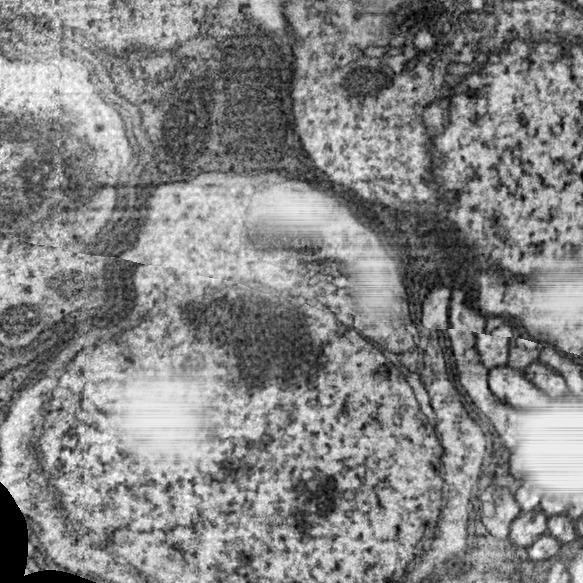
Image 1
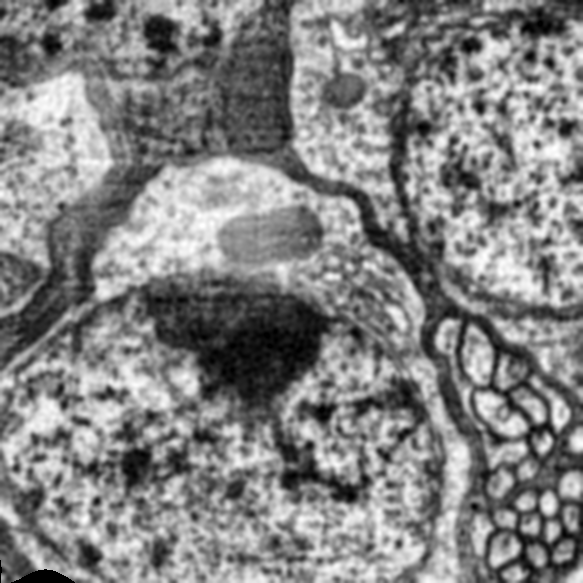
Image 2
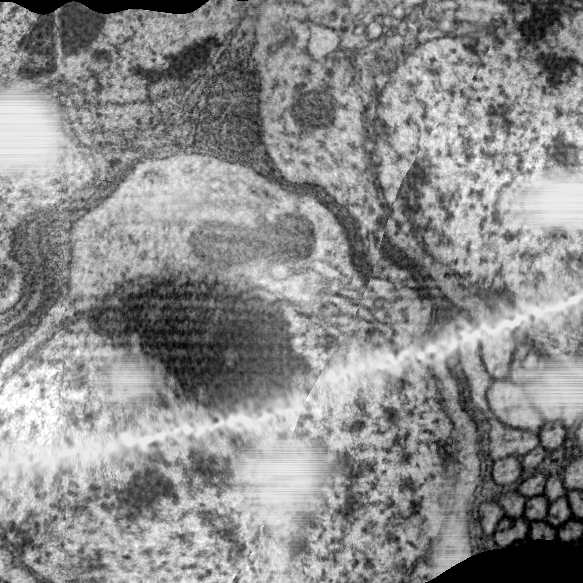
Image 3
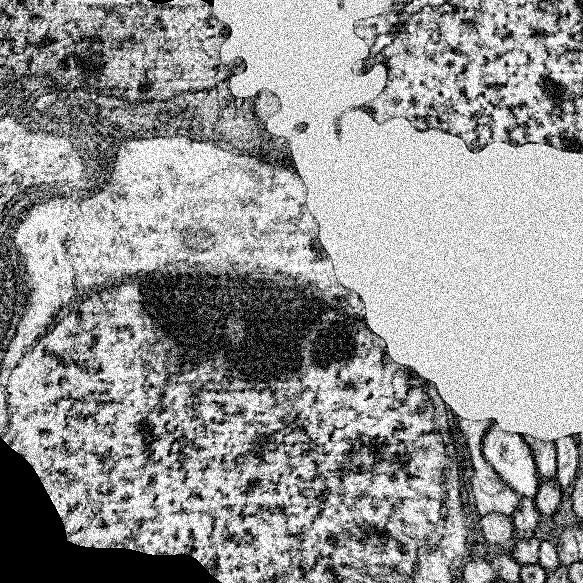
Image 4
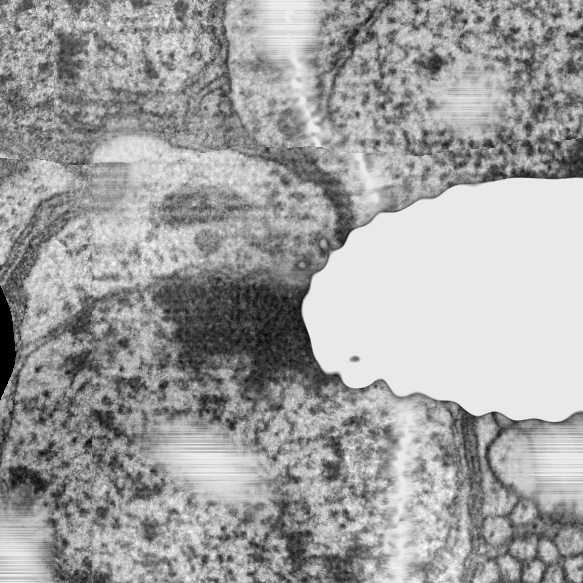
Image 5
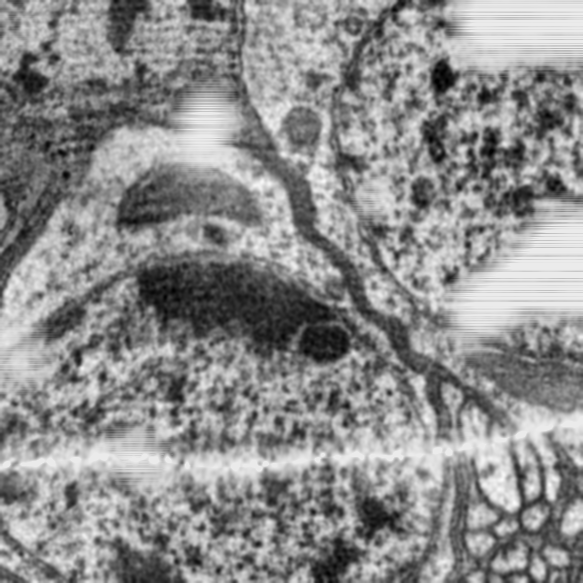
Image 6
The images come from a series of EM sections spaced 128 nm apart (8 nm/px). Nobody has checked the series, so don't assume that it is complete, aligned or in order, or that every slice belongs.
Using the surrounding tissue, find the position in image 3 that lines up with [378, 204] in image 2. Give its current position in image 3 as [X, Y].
[375, 227]

